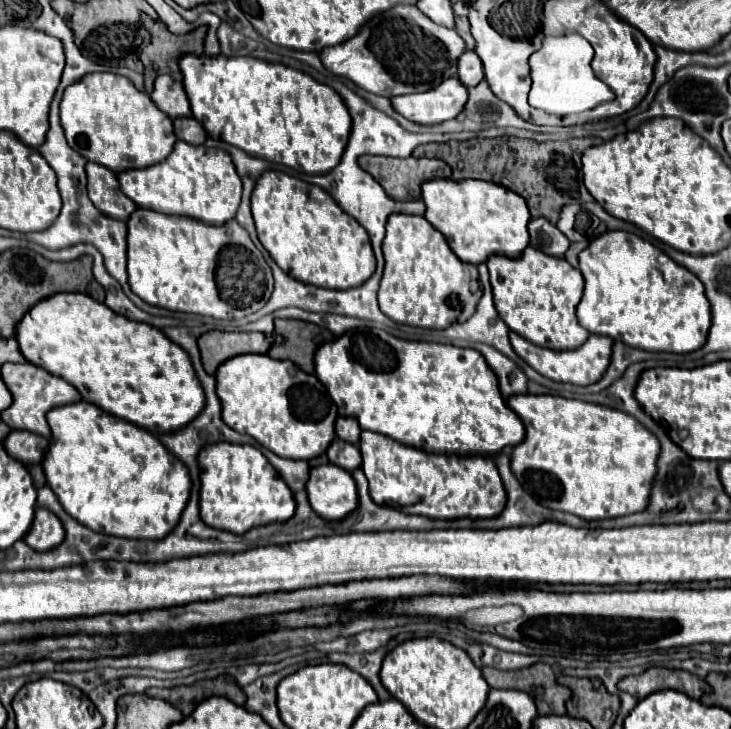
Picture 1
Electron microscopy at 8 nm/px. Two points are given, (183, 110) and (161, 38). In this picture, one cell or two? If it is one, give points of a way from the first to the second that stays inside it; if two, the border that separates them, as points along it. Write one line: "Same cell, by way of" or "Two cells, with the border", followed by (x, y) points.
Two cells, with the border (150, 94), (152, 94), (155, 80), (160, 75), (170, 75), (170, 77), (173, 77), (175, 80), (181, 81)

